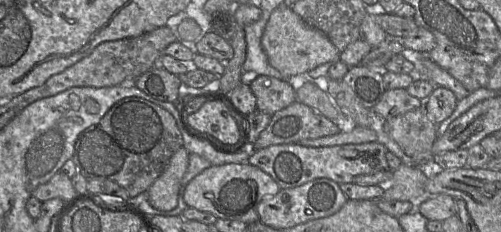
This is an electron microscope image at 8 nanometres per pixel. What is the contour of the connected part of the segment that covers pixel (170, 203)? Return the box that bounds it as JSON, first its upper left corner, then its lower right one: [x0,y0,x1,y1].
[147,147,189,211]

